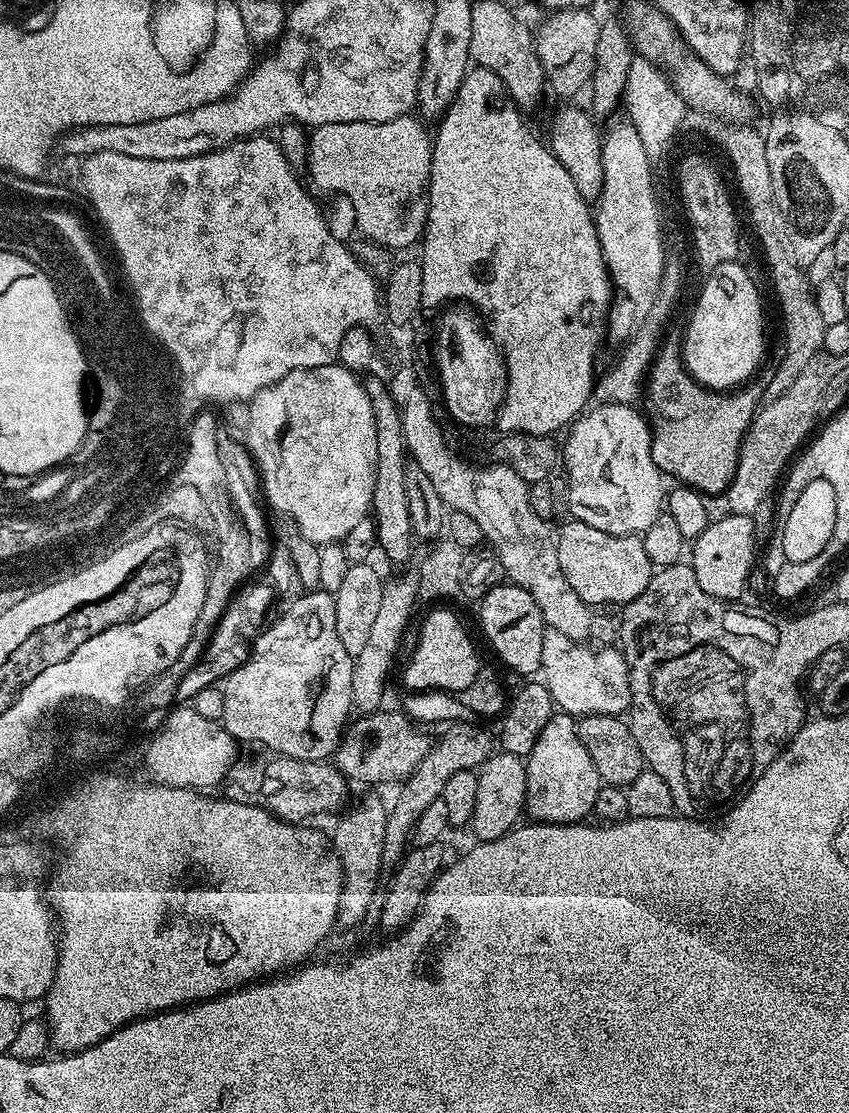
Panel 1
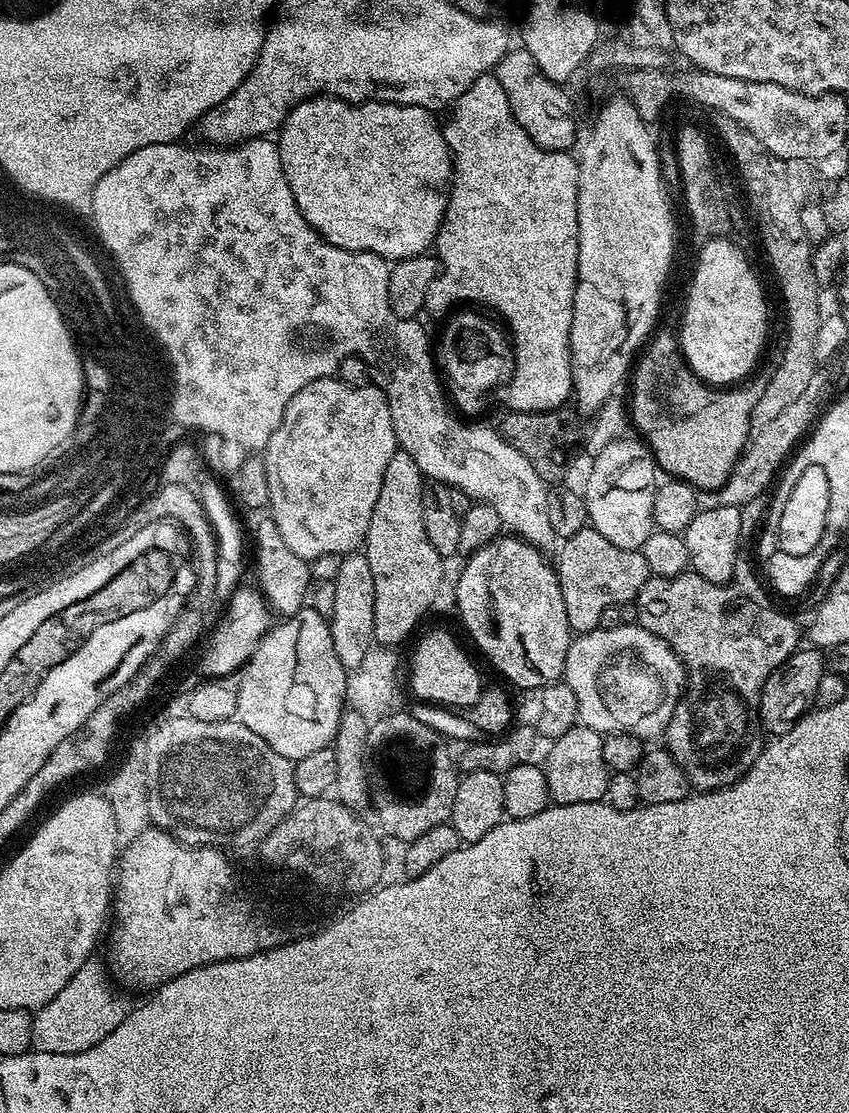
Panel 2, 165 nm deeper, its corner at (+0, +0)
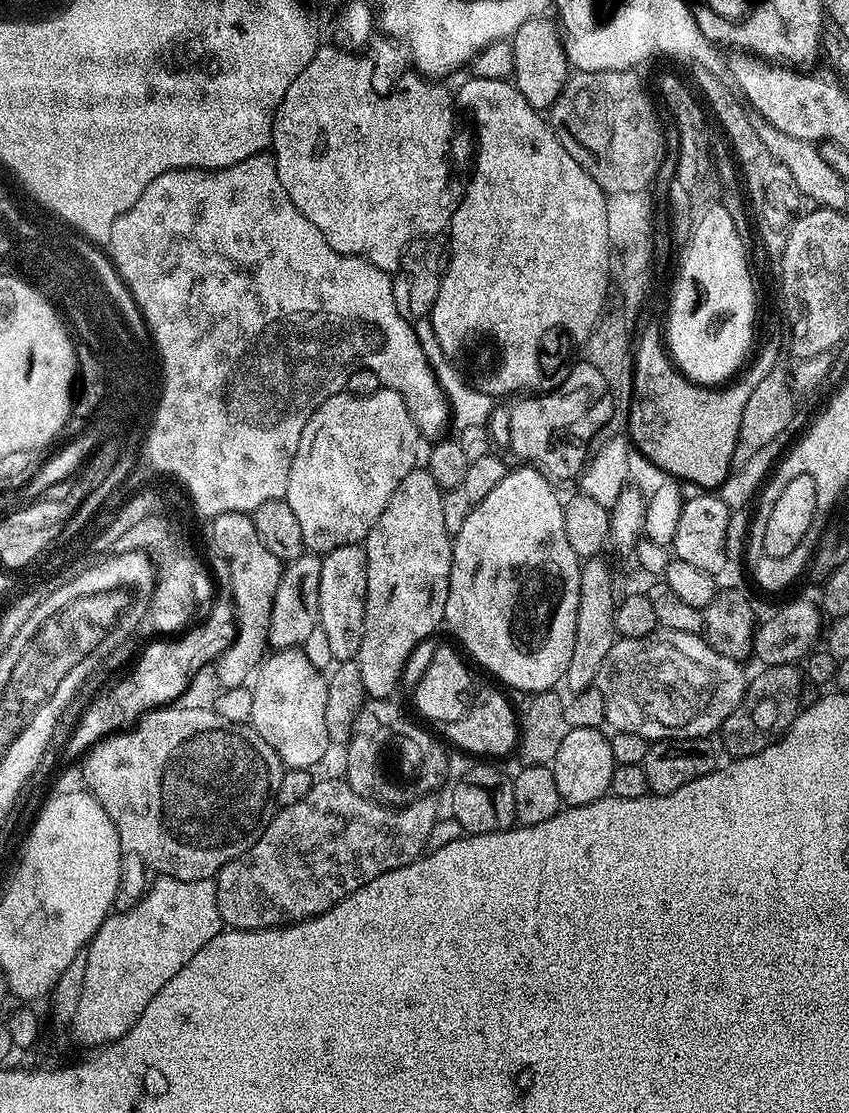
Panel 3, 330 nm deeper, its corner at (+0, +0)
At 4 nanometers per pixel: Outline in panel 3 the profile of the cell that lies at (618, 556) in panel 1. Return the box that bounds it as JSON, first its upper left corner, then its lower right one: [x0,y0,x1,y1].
[566,558,618,692]

